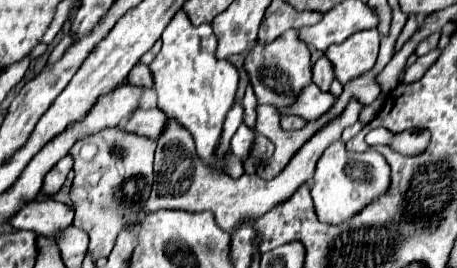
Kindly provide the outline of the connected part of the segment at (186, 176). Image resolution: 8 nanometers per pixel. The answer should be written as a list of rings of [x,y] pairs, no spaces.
[[[350,98],[346,108],[342,110],[342,114],[334,116],[326,126],[322,126],[322,130],[318,130],[318,134],[314,134],[314,138],[310,138],[294,154],[294,158],[286,164],[286,168],[270,182],[264,182],[256,174],[242,174],[238,180],[228,178],[226,174],[220,174],[220,172],[216,174],[214,170],[210,170],[210,166],[202,164],[202,160],[196,156],[194,140],[190,138],[190,134],[178,122],[168,120],[166,130],[162,130],[162,134],[156,142],[154,188],[152,188],[152,196],[146,204],[146,210],[148,212],[160,210],[160,208],[176,208],[176,210],[186,210],[186,212],[210,210],[216,218],[216,224],[222,230],[232,232],[234,226],[242,218],[260,218],[262,214],[272,210],[278,202],[288,200],[294,194],[294,190],[298,190],[298,186],[302,186],[306,180],[310,180],[314,174],[314,166],[316,166],[318,158],[322,156],[322,152],[330,144],[340,140],[340,134],[346,126],[354,126],[362,108],[364,108],[364,104],[358,98]]]

